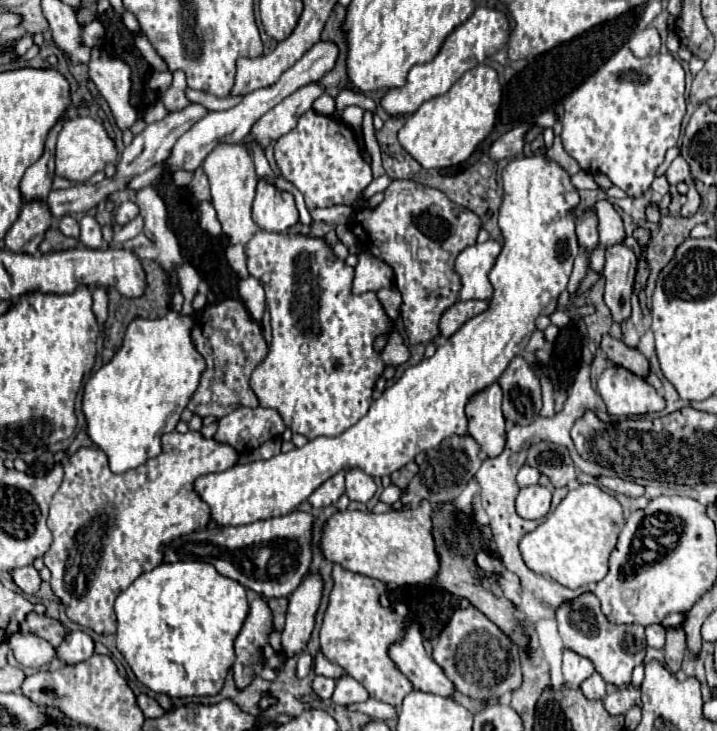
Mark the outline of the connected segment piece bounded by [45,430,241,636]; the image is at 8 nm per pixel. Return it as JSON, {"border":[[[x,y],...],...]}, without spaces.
{"border":[[[169,432],[163,438],[163,450],[157,458],[145,462],[137,470],[113,474],[109,460],[99,448],[79,448],[65,464],[63,484],[55,492],[49,508],[47,526],[53,532],[53,544],[45,554],[45,566],[51,570],[51,588],[63,602],[67,618],[79,626],[91,628],[97,634],[115,634],[117,618],[113,602],[121,590],[129,588],[143,572],[153,570],[163,562],[163,548],[171,540],[203,530],[209,520],[209,506],[193,490],[193,482],[211,472],[221,472],[237,464],[241,454],[233,446],[225,446],[215,438],[205,438],[201,432],[187,434]]]}

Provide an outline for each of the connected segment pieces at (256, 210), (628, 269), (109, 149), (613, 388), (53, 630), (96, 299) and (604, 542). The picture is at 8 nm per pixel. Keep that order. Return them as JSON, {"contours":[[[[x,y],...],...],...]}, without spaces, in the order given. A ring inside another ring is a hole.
{"contours":[[[[259,180],[253,202],[253,220],[261,230],[279,234],[299,222],[299,212],[289,192],[281,192],[275,186]]],[[[615,244],[611,248],[607,248],[607,254],[605,254],[605,268],[603,268],[603,276],[607,278],[607,284],[605,284],[605,304],[609,306],[613,318],[617,322],[623,322],[629,314],[631,314],[631,288],[633,288],[633,282],[635,282],[635,272],[637,272],[637,256],[635,252],[625,246],[625,244]]],[[[77,116],[63,122],[63,128],[57,138],[57,150],[55,150],[57,176],[63,176],[71,182],[87,182],[95,172],[103,170],[105,164],[109,162],[117,162],[117,150],[113,140],[107,136],[103,122],[89,116]]],[[[611,364],[597,382],[597,392],[613,416],[655,414],[665,408],[665,400],[645,378],[635,376],[623,366]]],[[[35,612],[27,614],[27,618],[23,620],[21,624],[21,632],[31,632],[31,634],[37,634],[41,638],[45,638],[47,642],[51,642],[55,648],[61,644],[61,640],[67,636],[63,624],[55,618],[49,618],[49,616],[39,616]]],[[[99,286],[91,294],[93,294],[93,312],[97,316],[97,322],[103,324],[107,320],[107,290]]],[[[581,484],[579,488],[569,490],[545,522],[521,540],[521,554],[533,572],[549,576],[567,588],[595,584],[609,572],[607,560],[623,524],[621,504],[611,494],[595,484]]]]}

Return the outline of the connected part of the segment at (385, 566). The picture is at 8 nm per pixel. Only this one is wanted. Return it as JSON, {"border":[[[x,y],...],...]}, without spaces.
{"border":[[[421,502],[417,510],[401,512],[361,512],[361,510],[343,510],[335,512],[321,530],[319,548],[325,560],[341,564],[345,570],[377,578],[385,586],[405,586],[421,584],[435,578],[439,570],[439,556],[433,546],[431,534],[431,504]]]}

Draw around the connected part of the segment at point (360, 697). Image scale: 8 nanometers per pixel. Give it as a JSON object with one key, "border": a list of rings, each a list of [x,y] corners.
{"border":[[[341,676],[337,680],[335,692],[331,696],[335,704],[353,704],[353,702],[365,702],[367,700],[367,690],[353,678]]]}

